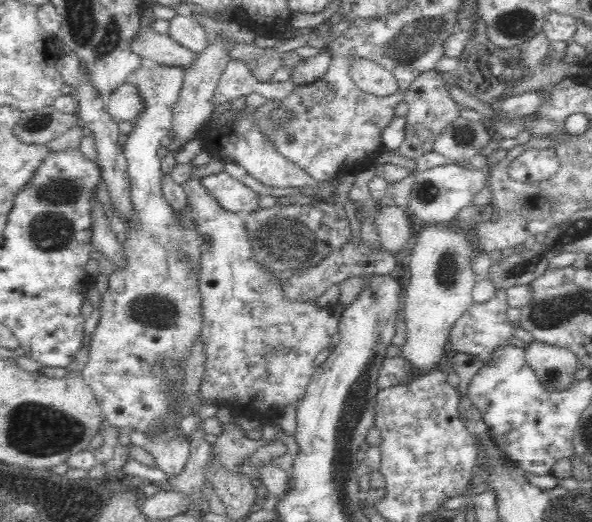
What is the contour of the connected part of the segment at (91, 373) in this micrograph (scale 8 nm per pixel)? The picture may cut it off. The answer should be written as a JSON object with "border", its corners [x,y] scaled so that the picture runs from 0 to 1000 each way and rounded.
{"border":[[[243,119],[240,126],[221,144],[221,155],[230,163],[233,170],[233,182],[240,186],[242,211],[231,220],[231,226],[223,232],[225,241],[218,257],[215,257],[215,268],[208,276],[209,303],[213,305],[213,318],[216,328],[216,339],[220,339],[220,389],[223,389],[223,418],[216,421],[216,429],[209,429],[211,439],[211,462],[206,464],[208,483],[213,494],[213,506],[206,513],[193,513],[182,527],[182,544],[177,559],[171,561],[167,594],[167,613],[160,634],[152,648],[145,649],[149,657],[149,686],[137,709],[139,722],[150,736],[155,745],[159,761],[166,768],[172,787],[172,801],[179,818],[199,818],[199,820],[226,820],[230,826],[247,830],[253,841],[274,841],[277,849],[294,839],[306,839],[307,843],[323,845],[323,833],[309,831],[302,824],[304,807],[324,793],[326,785],[316,768],[313,759],[313,693],[319,680],[323,663],[328,663],[331,653],[338,653],[340,632],[343,630],[343,605],[341,605],[341,565],[336,554],[336,517],[341,490],[343,458],[336,456],[336,448],[329,441],[329,427],[323,420],[323,404],[319,395],[311,395],[307,402],[292,402],[287,389],[280,383],[272,362],[272,324],[270,303],[264,297],[267,284],[270,284],[270,268],[274,262],[287,259],[291,241],[291,211],[301,195],[304,174],[309,163],[309,149],[318,130],[307,128],[280,128],[279,123]]]}

